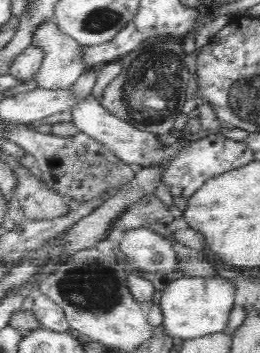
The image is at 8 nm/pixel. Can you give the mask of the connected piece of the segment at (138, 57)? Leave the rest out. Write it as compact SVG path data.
M164 34L144 39L138 48L117 58L121 71L105 88L101 106L147 132L173 132L174 122L185 104L186 85L191 77L186 58L180 38Z

